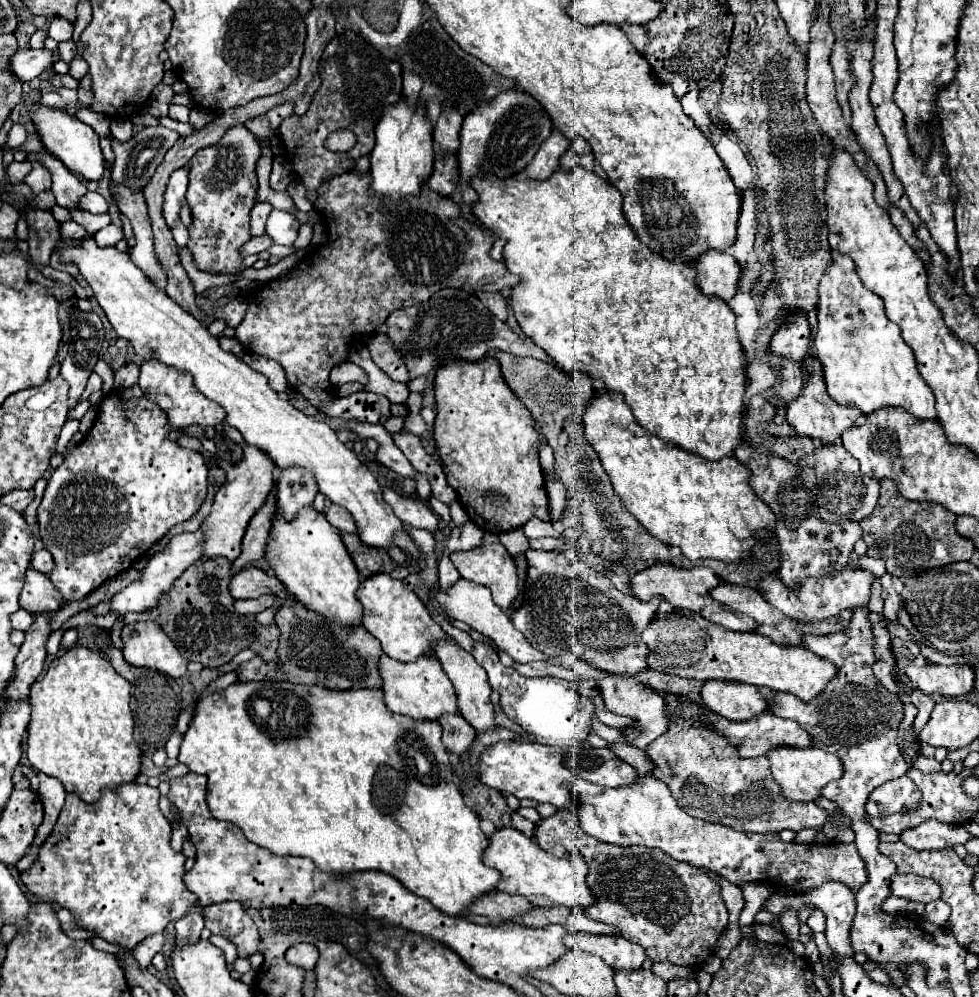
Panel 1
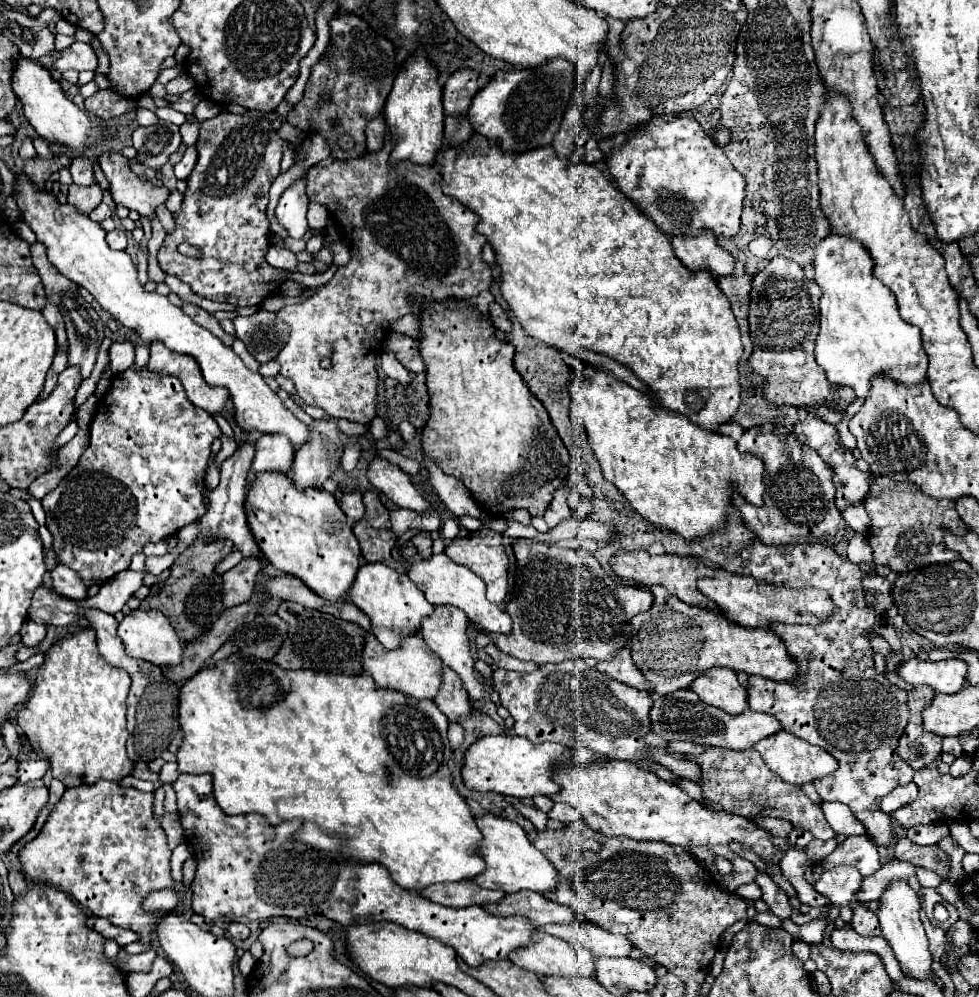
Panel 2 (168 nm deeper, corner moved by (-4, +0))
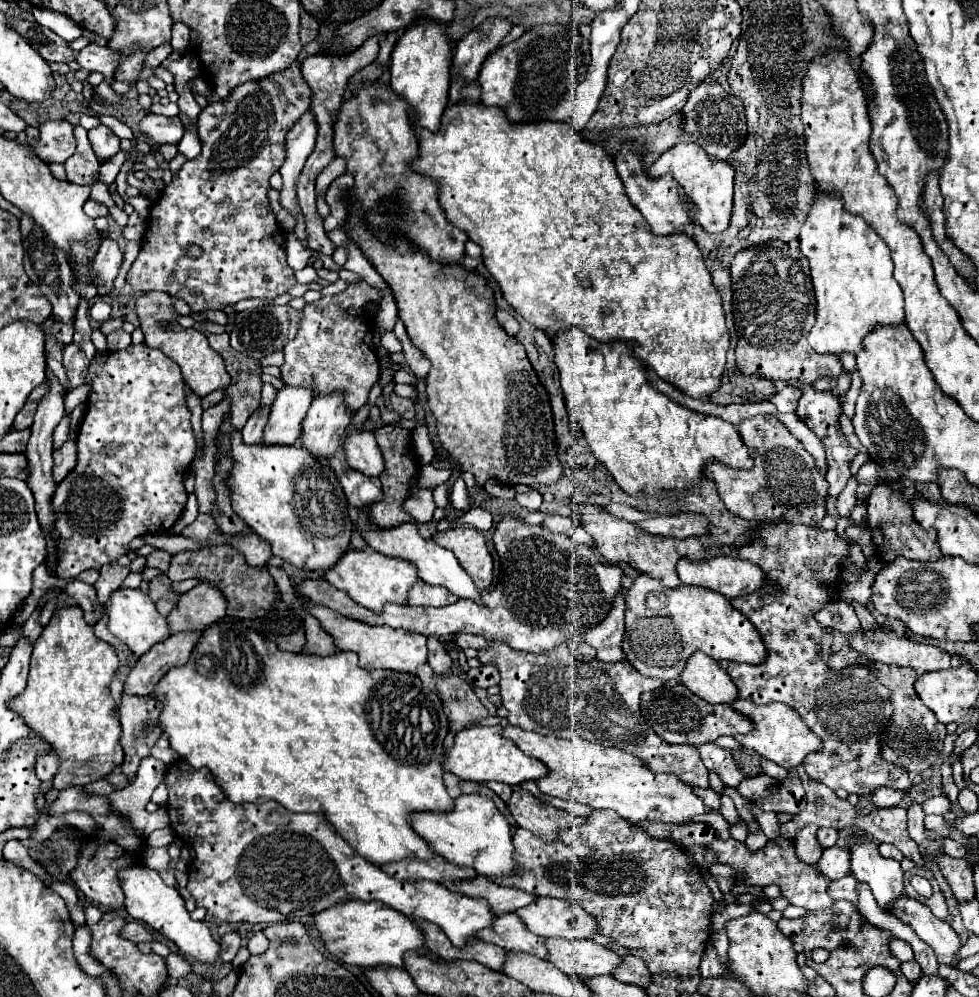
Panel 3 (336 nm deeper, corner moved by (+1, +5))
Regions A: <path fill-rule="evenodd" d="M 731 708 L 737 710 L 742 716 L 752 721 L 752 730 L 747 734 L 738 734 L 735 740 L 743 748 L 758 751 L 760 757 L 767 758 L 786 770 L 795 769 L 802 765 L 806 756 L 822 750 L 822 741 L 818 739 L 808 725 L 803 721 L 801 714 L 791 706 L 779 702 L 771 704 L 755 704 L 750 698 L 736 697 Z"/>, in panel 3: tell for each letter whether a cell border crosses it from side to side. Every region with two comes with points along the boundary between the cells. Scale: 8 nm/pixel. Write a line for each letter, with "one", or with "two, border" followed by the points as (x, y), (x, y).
A: one

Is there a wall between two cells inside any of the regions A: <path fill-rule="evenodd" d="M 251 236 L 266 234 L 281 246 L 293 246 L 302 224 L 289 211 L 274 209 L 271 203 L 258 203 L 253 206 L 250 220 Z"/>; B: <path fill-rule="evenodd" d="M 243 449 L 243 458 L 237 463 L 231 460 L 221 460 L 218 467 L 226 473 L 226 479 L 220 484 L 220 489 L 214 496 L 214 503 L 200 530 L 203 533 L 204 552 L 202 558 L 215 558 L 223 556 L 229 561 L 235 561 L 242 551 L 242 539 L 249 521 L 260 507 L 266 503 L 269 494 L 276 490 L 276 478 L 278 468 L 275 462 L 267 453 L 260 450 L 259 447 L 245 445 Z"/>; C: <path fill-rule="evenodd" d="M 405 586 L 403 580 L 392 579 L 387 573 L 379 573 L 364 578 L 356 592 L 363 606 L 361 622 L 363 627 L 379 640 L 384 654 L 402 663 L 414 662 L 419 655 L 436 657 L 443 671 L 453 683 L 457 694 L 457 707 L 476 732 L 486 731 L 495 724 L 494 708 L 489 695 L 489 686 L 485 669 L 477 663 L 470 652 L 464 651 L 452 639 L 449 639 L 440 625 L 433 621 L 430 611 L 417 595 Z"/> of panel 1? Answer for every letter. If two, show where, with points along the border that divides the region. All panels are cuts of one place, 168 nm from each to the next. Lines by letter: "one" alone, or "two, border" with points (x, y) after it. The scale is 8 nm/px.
A: two, border (273, 209), (266, 218), (266, 233)
B: one
C: two, border (448, 639), (438, 639), (431, 646), (436, 656)

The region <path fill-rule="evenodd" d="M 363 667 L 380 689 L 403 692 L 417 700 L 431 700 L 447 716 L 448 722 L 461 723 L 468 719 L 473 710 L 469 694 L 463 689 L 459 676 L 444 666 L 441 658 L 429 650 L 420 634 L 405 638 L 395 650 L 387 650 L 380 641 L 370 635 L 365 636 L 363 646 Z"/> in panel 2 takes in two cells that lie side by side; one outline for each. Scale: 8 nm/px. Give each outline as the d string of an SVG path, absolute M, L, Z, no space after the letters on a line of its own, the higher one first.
M420 634L403 639L395 650L387 650L372 635L365 636L363 667L380 689L403 692L403 695L417 700L434 701L438 698L443 680L444 664L436 653L429 650Z
M446 666L443 668L438 698L434 702L451 723L461 723L463 719L468 719L473 710L469 694L463 689L461 678Z

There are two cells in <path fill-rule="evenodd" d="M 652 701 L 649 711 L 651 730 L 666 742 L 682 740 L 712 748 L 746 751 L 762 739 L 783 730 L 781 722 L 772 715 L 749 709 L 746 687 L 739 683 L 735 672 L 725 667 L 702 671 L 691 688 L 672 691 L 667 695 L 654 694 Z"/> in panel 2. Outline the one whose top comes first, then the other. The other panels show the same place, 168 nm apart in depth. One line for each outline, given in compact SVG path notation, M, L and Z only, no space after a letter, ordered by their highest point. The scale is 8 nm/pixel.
M725 667L702 671L691 684L691 691L707 705L718 707L731 715L740 715L749 709L746 687L739 683L735 672Z
M691 688L672 691L667 695L654 694L649 711L651 730L666 742L682 740L697 745L712 746L731 751L746 751L762 739L783 730L781 722L768 713L747 709L740 715L731 715L718 707L707 705Z

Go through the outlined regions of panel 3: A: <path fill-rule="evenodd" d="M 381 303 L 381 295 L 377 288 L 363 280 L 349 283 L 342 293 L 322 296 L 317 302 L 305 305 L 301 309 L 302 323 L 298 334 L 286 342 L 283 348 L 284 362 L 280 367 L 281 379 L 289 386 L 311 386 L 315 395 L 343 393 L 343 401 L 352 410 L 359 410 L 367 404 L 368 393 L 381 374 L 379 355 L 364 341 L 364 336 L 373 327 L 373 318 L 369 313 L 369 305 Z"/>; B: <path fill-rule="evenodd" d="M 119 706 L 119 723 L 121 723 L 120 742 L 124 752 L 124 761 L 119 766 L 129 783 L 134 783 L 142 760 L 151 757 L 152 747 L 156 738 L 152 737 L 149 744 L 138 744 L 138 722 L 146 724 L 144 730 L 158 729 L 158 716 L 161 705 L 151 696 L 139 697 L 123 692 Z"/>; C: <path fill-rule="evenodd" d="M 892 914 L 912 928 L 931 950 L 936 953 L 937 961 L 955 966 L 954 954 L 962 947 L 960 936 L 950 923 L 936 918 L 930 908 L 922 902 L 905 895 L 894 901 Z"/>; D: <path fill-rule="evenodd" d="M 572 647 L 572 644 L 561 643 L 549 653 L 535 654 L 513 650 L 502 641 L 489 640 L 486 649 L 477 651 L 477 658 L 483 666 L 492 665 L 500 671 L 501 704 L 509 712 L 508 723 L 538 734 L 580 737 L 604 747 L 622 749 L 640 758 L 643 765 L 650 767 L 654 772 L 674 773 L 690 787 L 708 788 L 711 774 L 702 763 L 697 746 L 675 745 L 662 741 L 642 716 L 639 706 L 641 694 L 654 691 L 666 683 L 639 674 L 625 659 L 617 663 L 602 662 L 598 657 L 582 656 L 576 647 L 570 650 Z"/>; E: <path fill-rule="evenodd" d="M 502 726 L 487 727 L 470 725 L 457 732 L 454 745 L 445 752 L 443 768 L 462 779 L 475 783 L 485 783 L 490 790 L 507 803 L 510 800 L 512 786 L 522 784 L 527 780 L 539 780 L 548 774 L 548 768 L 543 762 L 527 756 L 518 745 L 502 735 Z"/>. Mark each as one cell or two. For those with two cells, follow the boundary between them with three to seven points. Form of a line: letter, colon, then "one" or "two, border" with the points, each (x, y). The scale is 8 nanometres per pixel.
A: one
B: one
C: one
D: one
E: two, border (484, 782), (491, 780), (500, 781), (510, 787)

